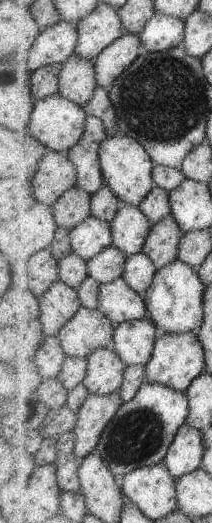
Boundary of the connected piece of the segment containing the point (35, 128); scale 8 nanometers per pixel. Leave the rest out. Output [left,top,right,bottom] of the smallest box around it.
[28,94,88,153]

